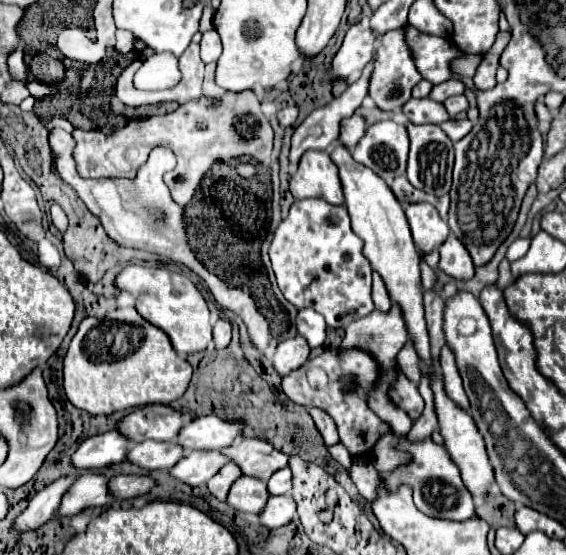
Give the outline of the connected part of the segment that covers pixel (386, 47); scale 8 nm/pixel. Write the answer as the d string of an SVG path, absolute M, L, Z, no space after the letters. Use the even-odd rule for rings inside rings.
M403 28L387 32L385 36L379 38L381 48L377 50L377 60L375 60L375 70L371 76L371 86L369 86L369 96L373 102L383 110L383 112L393 112L401 108L409 98L411 90L415 84L421 82L421 74L417 72L411 52L407 50L407 44L403 42Z

